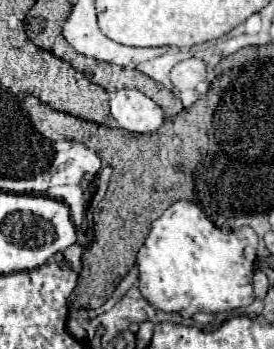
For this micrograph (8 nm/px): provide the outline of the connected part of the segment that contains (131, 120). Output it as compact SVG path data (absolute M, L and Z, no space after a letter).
M138 89L116 91L110 99L110 113L118 127L130 133L154 133L164 123L164 111Z

